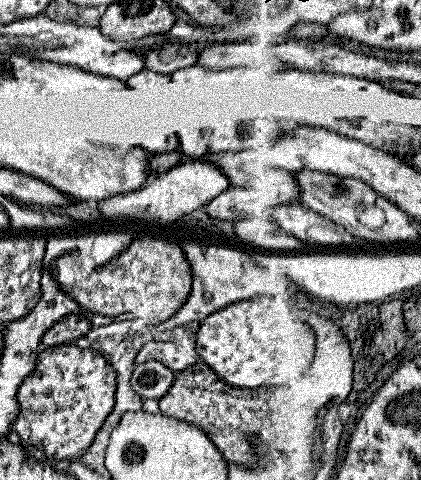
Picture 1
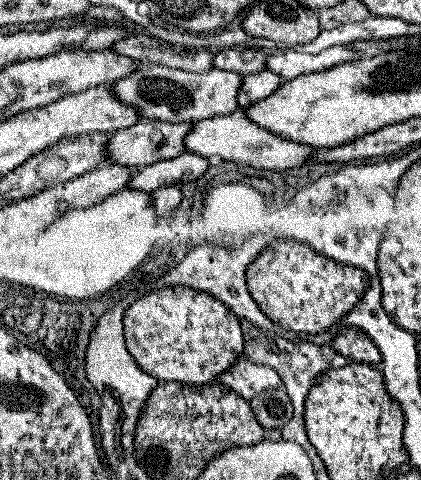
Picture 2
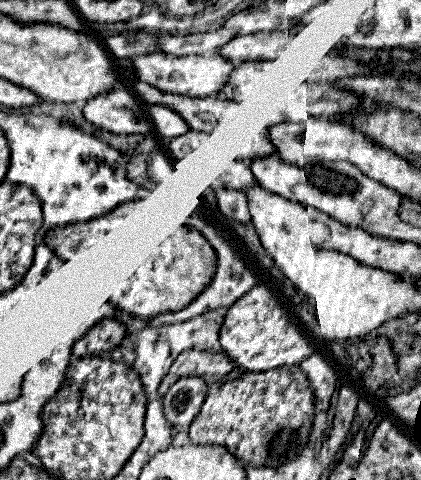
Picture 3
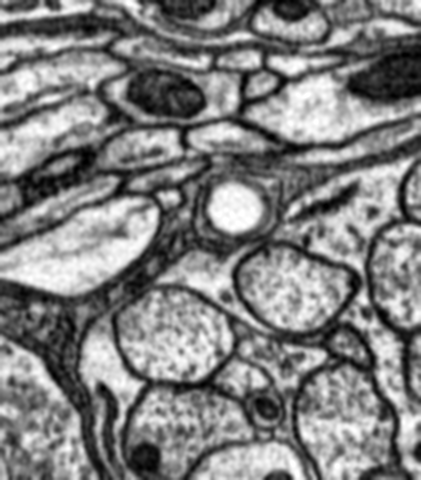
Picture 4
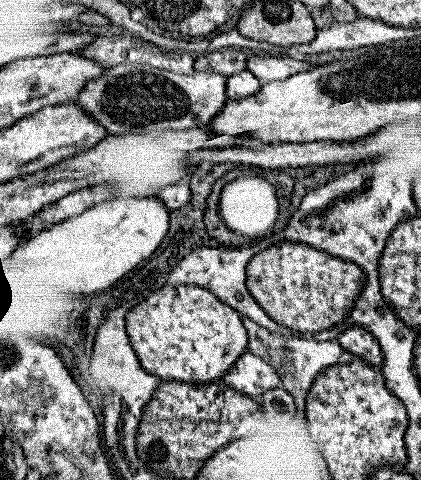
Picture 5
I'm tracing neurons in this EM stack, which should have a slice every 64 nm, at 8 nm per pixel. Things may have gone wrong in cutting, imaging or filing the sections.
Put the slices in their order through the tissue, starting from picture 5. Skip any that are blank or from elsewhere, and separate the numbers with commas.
5, 4, 2, 1, 3

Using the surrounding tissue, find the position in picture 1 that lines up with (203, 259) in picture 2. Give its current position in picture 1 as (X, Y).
(236, 264)

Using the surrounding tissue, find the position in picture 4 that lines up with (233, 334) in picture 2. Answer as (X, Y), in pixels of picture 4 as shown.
(225, 335)

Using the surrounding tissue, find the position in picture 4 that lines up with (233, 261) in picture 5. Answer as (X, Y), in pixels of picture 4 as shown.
(221, 264)

